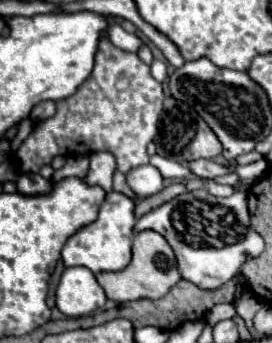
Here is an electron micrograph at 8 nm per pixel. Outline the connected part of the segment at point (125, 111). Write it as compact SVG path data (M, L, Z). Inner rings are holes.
M100 38L100 44L94 56L94 68L88 78L94 78L94 84L92 80L86 80L84 84L80 84L74 96L56 102L56 114L52 118L46 118L40 124L40 130L34 130L22 142L22 146L16 152L22 172L38 172L44 164L50 164L54 156L84 156L84 154L92 154L98 150L112 152L118 162L118 170L124 174L136 166L148 164L146 146L156 136L162 102L164 102L162 84L150 76L150 66L144 64L138 58L138 54L120 50L108 38Z

